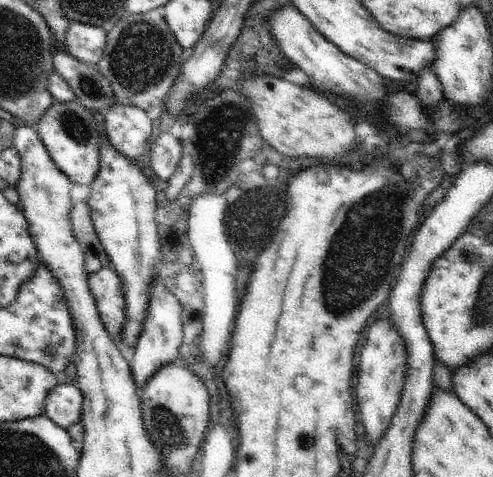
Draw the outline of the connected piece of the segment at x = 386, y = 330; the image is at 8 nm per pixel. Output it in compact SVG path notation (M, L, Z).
M390 316L384 319L377 318L371 324L367 334L368 340L362 348L362 358L360 358L360 366L358 366L360 382L358 382L358 390L356 390L356 400L358 400L358 408L362 412L366 440L370 446L376 446L392 422L398 400L394 394L401 395L404 390L406 370L408 370L408 352L404 346L404 340L402 340L400 332L396 330L396 324L392 324Z

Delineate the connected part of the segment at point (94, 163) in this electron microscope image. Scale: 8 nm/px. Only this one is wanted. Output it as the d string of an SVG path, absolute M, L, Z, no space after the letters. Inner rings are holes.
M76 100L66 104L52 103L48 112L37 124L37 133L44 146L48 148L54 164L73 183L92 184L100 168L100 132L90 109L76 104Z

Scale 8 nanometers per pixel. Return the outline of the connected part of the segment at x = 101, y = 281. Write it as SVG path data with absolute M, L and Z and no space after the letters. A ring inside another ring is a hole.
M109 265L90 274L88 284L90 284L104 328L112 337L114 344L120 346L122 343L120 334L124 332L124 324L126 324L126 298L122 280Z

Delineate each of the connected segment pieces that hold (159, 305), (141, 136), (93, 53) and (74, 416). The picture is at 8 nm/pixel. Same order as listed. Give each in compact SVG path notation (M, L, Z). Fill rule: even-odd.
M156 276L152 282L150 306L148 306L146 320L143 322L143 328L134 348L134 363L132 364L132 371L130 370L136 388L144 390L148 380L152 380L152 376L156 376L156 372L160 372L160 368L178 362L176 354L180 350L182 341L181 304L176 296L170 294L170 290L164 284L160 284L158 276Z
M114 104L105 112L104 132L106 140L120 154L136 160L149 149L152 132L152 122L146 111L132 105Z
M71 21L66 32L66 50L70 56L85 62L90 67L102 60L107 43L107 31L100 26Z
M58 383L46 396L43 414L62 429L80 423L83 394L77 386Z

